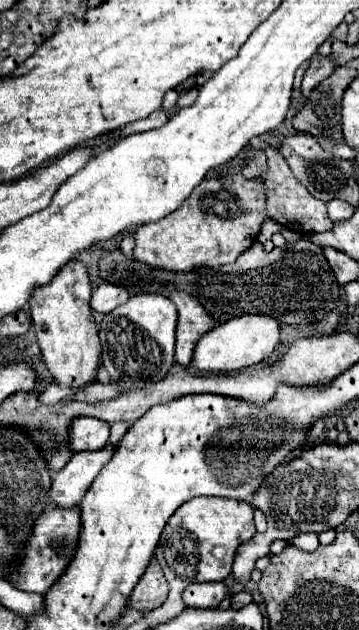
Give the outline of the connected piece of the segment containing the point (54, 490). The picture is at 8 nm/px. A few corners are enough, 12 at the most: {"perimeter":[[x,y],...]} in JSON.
{"perimeter":[[113,446],[75,452],[55,474],[49,498],[73,508],[111,460]]}

